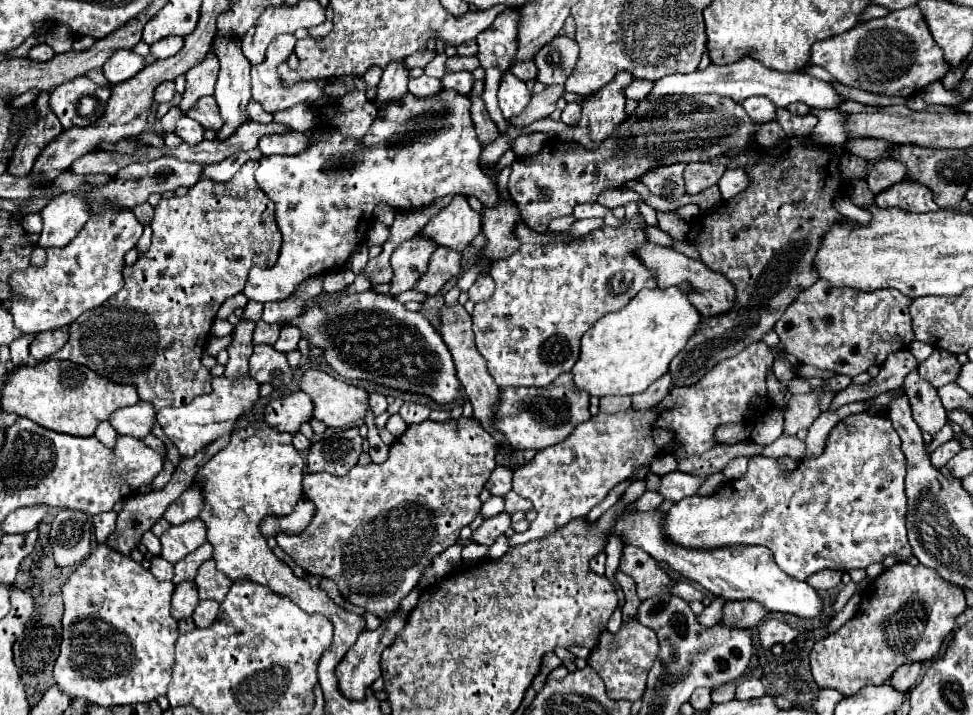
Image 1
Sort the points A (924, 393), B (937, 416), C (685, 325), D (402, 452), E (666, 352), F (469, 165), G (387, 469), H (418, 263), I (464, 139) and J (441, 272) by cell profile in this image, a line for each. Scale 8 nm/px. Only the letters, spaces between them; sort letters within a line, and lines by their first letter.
A B
C E
D G
F I
H
J

